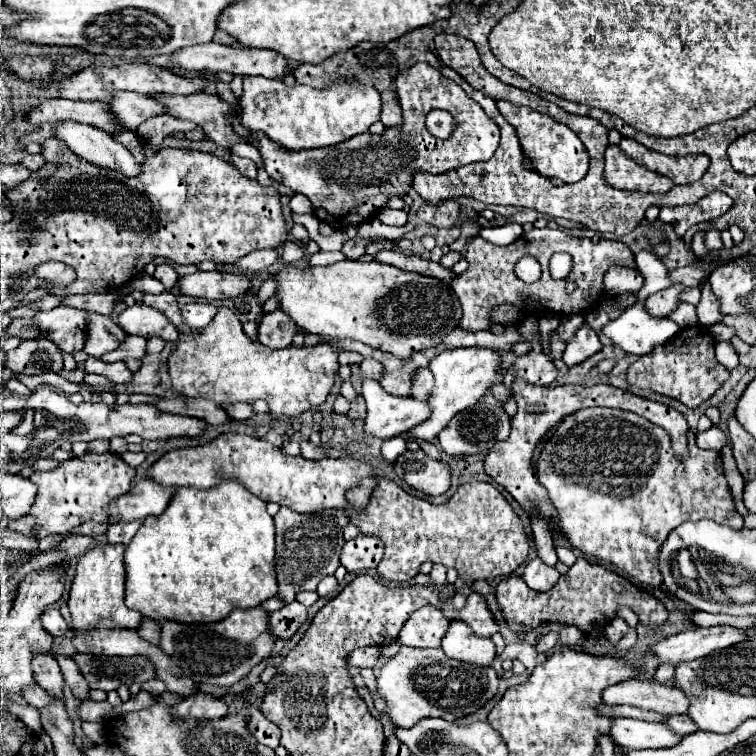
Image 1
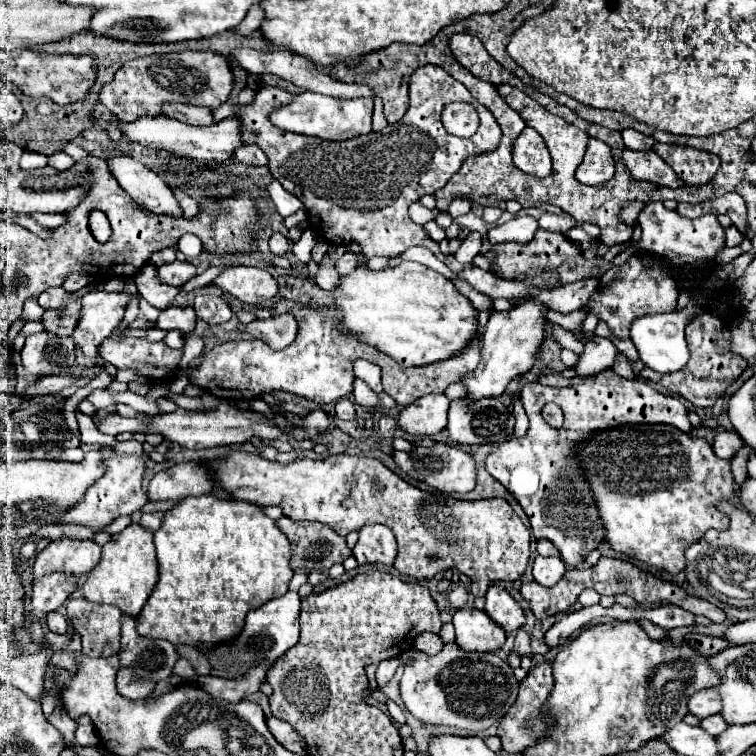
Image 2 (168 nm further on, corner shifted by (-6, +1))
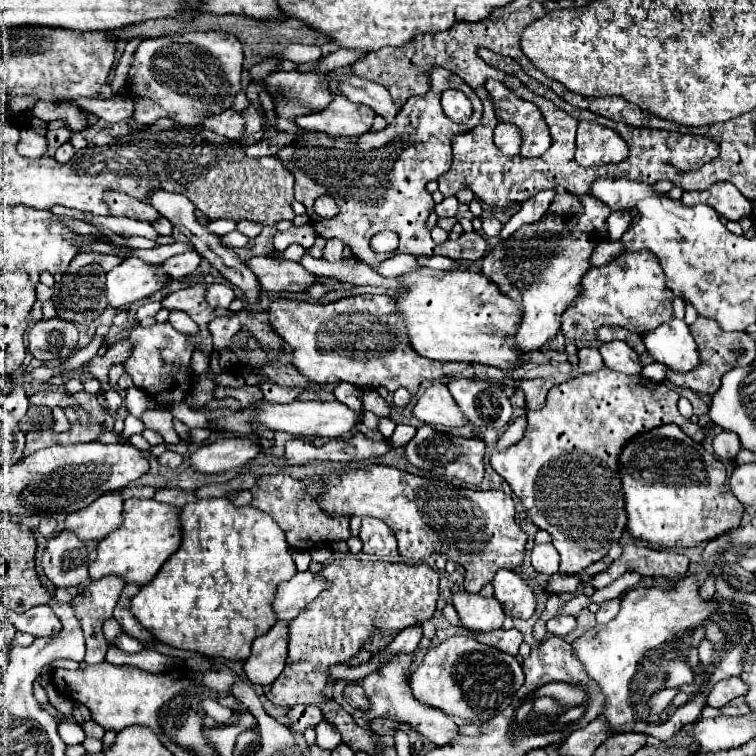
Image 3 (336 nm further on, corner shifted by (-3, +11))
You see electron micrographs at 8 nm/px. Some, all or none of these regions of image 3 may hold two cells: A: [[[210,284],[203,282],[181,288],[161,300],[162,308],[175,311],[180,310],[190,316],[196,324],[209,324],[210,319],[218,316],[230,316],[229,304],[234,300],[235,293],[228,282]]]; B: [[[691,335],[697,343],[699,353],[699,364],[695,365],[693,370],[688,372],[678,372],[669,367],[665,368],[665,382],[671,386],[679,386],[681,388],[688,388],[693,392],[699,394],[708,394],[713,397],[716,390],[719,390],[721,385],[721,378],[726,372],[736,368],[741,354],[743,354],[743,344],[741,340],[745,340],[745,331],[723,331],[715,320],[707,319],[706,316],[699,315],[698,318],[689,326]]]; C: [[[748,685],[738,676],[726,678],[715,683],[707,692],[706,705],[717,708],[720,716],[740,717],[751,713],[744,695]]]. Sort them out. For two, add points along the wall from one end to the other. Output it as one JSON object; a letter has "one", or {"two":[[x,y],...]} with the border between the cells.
{"A":{"two":[[206,284],[204,301],[211,307],[227,309]]},"B":"one","C":{"two":[[743,697],[735,697],[717,708]]}}

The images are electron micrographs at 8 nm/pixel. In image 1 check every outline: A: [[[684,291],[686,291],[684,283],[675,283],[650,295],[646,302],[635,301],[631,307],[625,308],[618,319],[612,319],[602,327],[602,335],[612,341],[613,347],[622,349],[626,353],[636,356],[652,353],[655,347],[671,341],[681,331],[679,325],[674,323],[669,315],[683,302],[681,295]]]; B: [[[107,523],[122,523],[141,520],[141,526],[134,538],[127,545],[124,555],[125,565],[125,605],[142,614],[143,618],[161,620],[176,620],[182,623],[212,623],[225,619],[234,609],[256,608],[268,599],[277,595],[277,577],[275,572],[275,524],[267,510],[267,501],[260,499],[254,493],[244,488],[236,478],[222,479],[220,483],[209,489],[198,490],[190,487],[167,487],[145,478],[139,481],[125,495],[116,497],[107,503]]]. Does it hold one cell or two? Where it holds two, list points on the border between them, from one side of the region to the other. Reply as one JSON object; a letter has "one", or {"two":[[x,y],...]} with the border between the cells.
{"A":{"two":[[643,302],[644,308],[653,316],[668,317]]},"B":{"two":[[173,488],[163,511],[159,514],[145,516],[140,519]]}}

